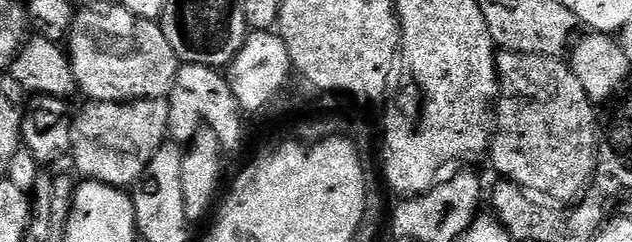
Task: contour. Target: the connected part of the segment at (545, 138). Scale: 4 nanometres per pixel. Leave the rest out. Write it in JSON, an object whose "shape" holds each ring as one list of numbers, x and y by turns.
{"shape":[[502,52,497,55,498,100,494,138,490,142,488,162,498,174,523,186,531,195,543,194,554,202,574,202,586,190,590,177,598,170,600,122,595,103,590,101,580,82,565,61,531,54]]}

